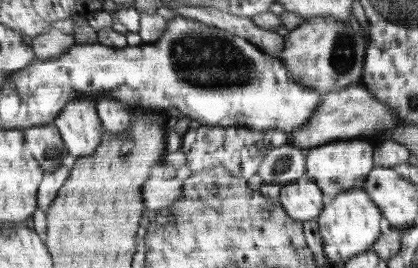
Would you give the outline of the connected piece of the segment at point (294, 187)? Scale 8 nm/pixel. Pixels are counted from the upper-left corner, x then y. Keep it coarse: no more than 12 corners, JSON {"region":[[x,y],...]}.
{"region":[[309,179],[281,187],[278,201],[288,216],[314,220],[323,192]]}

